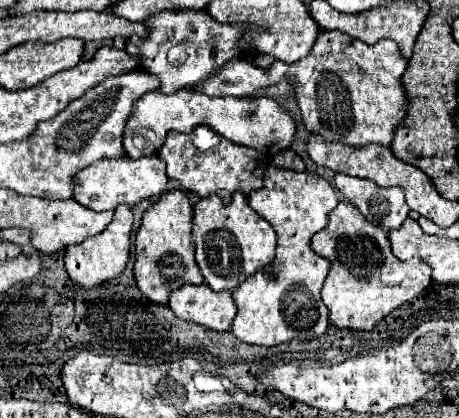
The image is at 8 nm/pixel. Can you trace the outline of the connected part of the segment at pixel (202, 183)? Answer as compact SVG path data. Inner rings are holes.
M198 126L190 133L169 132L157 155L167 163L167 175L171 179L177 179L185 189L197 193L199 197L215 193L225 203L229 203L235 191L247 195L253 189L259 189L263 185L263 173L267 169L267 159L259 159L257 151L233 143L207 126Z

